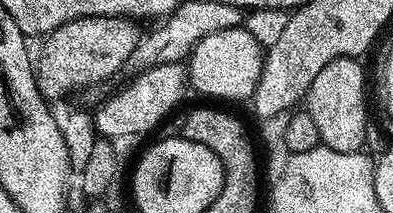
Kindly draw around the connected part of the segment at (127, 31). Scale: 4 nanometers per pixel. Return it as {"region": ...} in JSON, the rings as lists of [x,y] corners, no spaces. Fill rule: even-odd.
{"region":[[[91,16],[90,18],[78,18],[74,22],[66,22],[58,26],[58,30],[49,32],[43,37],[40,48],[40,57],[34,60],[34,71],[36,74],[36,88],[42,93],[48,102],[60,102],[63,96],[72,96],[83,88],[92,88],[103,80],[108,80],[123,64],[131,61],[134,50],[140,45],[141,31],[133,21],[122,16]]]}

